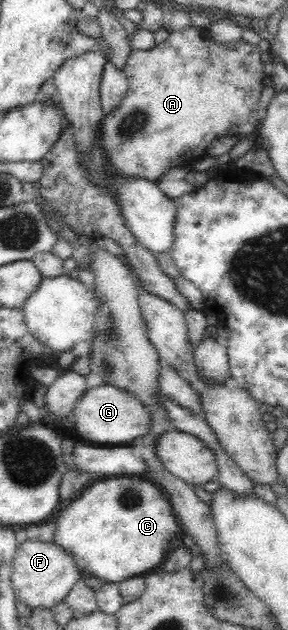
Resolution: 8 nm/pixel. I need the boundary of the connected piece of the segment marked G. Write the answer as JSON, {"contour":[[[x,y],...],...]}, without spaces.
{"contour":[[[110,384],[87,388],[74,405],[73,412],[76,415],[76,432],[85,442],[109,446],[130,444],[138,436],[144,436],[152,430],[151,412],[142,401],[135,394]]]}

